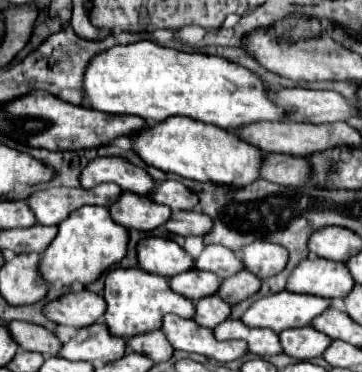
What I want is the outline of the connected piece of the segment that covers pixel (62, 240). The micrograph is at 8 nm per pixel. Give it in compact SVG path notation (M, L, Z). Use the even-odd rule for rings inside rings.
M85 205L71 213L65 221L59 223L59 233L51 245L43 251L39 261L39 273L45 281L63 281L65 287L79 281L83 285L93 283L107 267L119 263L127 253L129 233L123 225L117 225L109 217L107 207Z

